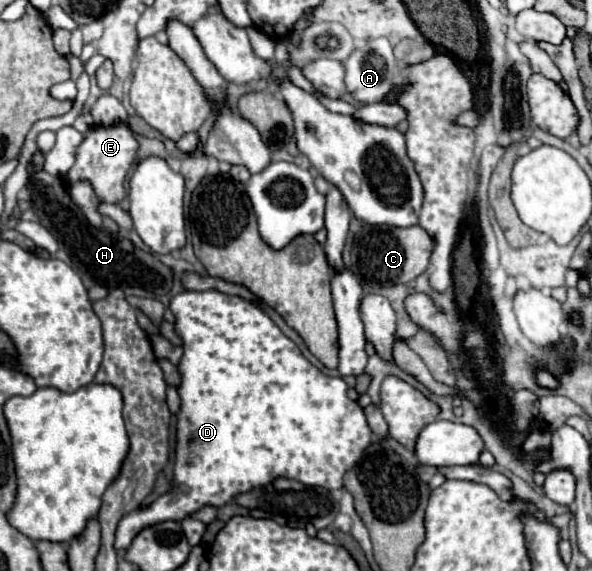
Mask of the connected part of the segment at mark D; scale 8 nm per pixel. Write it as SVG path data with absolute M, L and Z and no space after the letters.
M184 290L170 300L170 310L176 320L174 330L182 338L174 482L170 492L120 520L114 548L128 548L144 526L166 520L180 522L204 506L220 508L236 494L266 486L280 476L326 490L342 488L346 470L360 460L372 438L362 408L346 394L346 382L342 378L324 376L256 304L246 302L240 296L228 296L218 290Z

